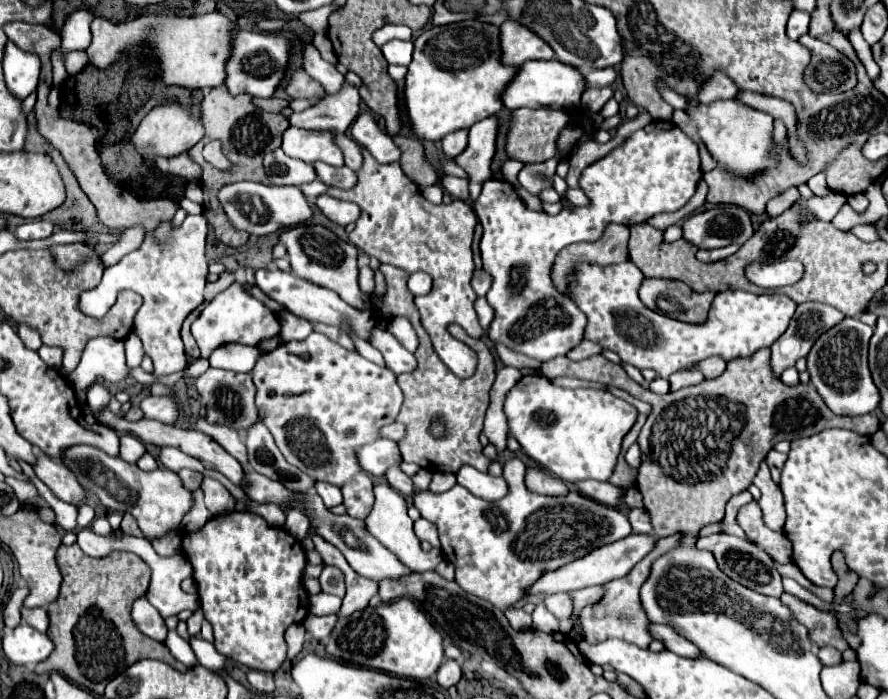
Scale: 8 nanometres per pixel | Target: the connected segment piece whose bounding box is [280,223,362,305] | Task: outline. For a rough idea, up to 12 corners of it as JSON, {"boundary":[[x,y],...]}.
{"boundary":[[322,225],[282,231],[292,273],[348,305],[358,249]]}

